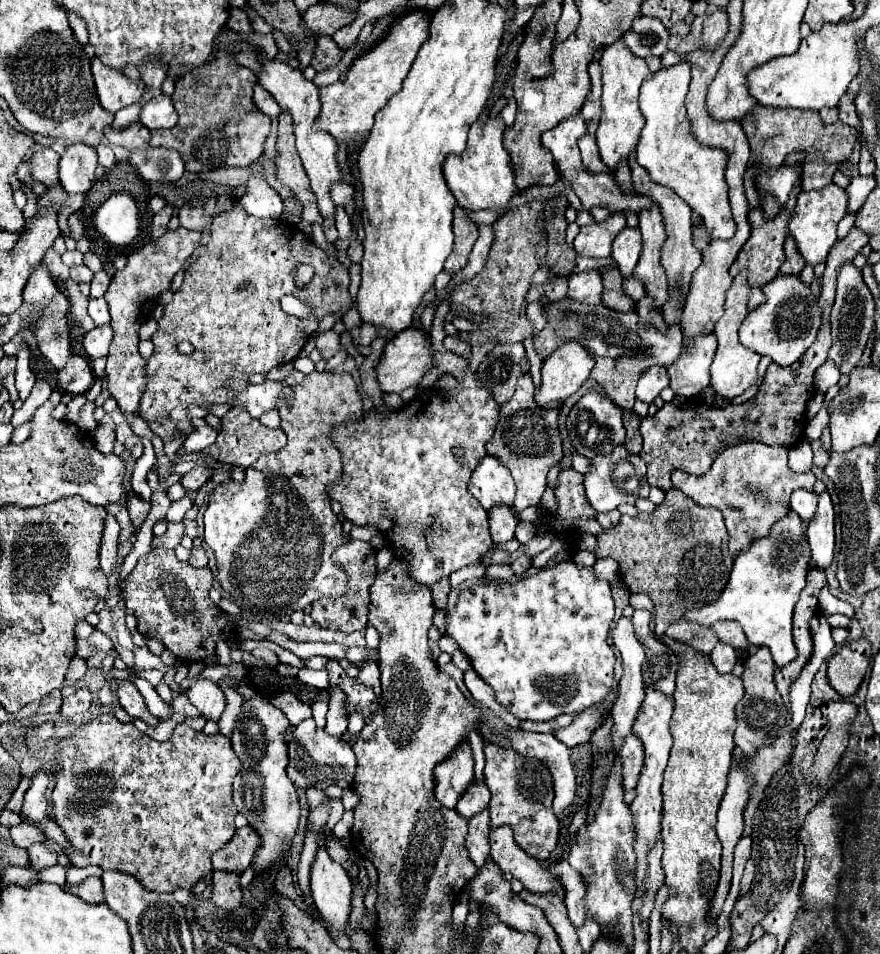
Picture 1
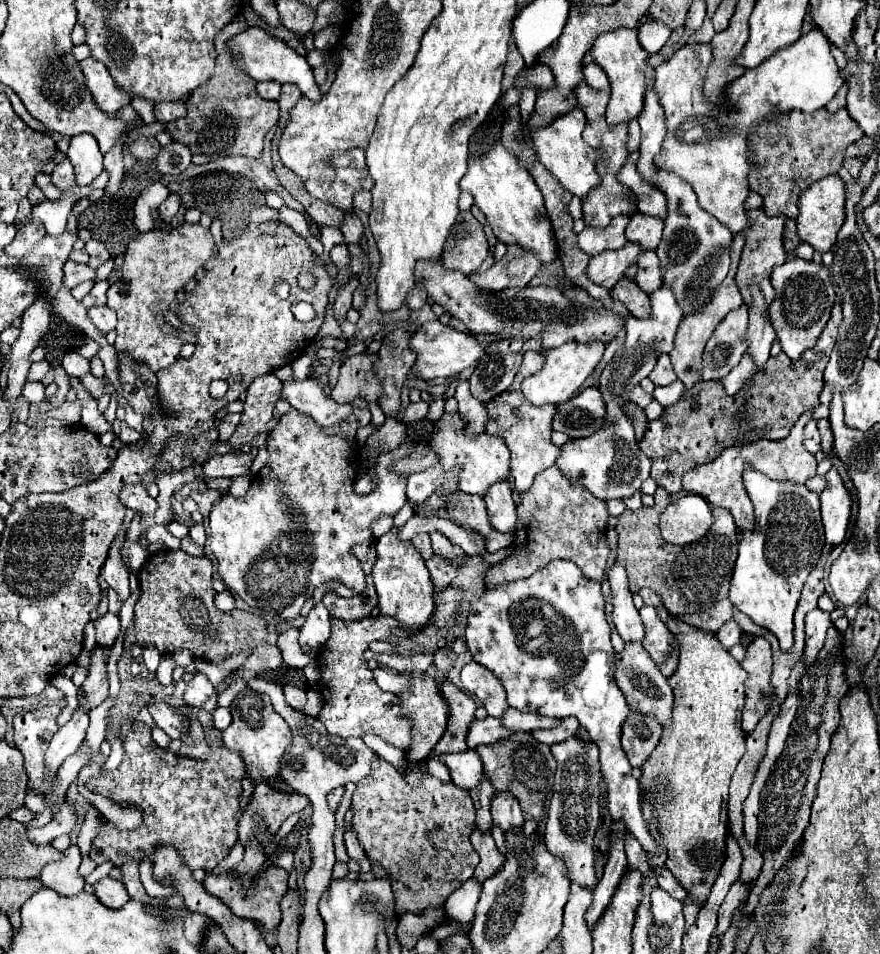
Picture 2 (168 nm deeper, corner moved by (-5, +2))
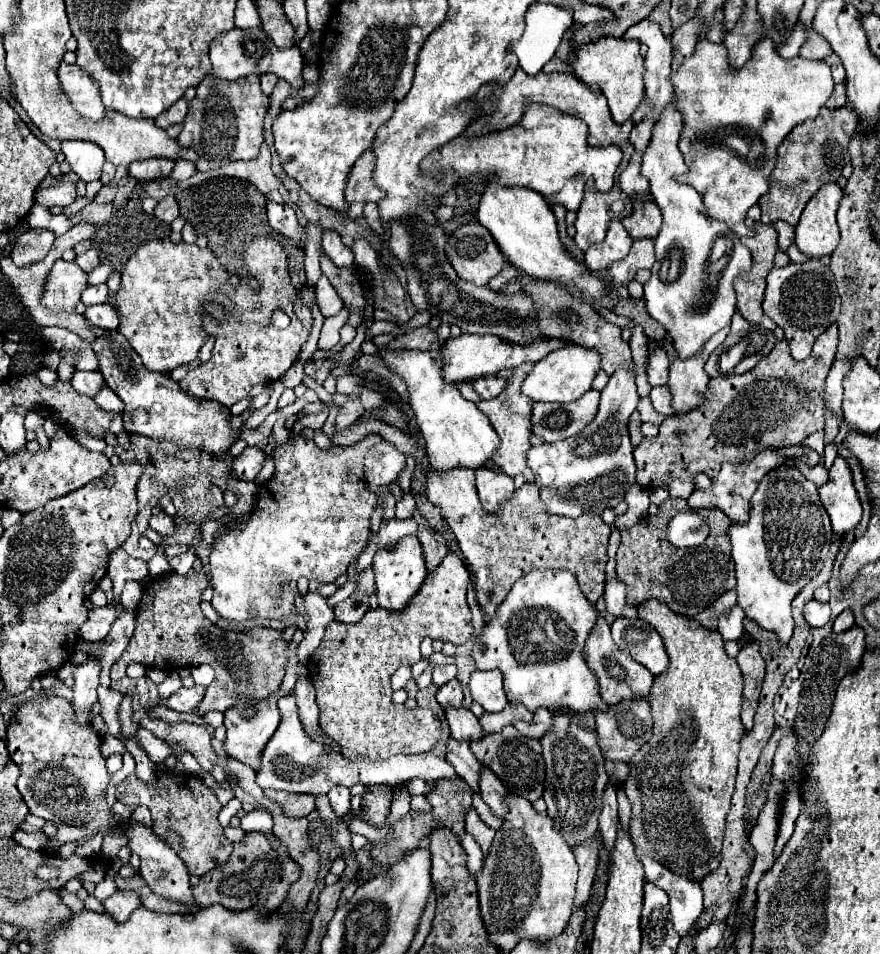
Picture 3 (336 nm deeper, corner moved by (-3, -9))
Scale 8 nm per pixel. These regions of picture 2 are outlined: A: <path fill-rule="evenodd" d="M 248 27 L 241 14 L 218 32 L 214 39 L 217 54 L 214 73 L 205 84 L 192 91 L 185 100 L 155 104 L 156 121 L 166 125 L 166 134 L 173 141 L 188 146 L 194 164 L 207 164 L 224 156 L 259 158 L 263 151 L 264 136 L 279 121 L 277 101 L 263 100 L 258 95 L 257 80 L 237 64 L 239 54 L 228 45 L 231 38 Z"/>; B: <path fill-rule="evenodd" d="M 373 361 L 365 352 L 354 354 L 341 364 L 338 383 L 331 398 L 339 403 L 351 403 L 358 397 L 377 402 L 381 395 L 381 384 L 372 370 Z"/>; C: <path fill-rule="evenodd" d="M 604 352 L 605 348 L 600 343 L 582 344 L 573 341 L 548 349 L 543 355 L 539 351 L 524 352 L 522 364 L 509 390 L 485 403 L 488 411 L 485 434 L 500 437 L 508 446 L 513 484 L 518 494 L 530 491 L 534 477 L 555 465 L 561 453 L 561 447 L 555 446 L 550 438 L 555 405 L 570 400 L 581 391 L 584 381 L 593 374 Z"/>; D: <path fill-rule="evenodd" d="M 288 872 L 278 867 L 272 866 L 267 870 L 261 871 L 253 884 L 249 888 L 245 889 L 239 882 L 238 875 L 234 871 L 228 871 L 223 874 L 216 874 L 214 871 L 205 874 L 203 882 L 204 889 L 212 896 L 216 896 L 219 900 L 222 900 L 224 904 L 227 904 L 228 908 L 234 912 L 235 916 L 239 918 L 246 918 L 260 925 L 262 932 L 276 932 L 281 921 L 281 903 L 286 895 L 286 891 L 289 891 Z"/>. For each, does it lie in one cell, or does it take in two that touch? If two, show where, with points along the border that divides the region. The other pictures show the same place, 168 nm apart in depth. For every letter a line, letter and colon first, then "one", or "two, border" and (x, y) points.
A: two, border (184, 100), (186, 113), (166, 125)
B: one
C: two, border (543, 355), (542, 367), (521, 382), (521, 393), (533, 405), (546, 403), (554, 405)
D: one

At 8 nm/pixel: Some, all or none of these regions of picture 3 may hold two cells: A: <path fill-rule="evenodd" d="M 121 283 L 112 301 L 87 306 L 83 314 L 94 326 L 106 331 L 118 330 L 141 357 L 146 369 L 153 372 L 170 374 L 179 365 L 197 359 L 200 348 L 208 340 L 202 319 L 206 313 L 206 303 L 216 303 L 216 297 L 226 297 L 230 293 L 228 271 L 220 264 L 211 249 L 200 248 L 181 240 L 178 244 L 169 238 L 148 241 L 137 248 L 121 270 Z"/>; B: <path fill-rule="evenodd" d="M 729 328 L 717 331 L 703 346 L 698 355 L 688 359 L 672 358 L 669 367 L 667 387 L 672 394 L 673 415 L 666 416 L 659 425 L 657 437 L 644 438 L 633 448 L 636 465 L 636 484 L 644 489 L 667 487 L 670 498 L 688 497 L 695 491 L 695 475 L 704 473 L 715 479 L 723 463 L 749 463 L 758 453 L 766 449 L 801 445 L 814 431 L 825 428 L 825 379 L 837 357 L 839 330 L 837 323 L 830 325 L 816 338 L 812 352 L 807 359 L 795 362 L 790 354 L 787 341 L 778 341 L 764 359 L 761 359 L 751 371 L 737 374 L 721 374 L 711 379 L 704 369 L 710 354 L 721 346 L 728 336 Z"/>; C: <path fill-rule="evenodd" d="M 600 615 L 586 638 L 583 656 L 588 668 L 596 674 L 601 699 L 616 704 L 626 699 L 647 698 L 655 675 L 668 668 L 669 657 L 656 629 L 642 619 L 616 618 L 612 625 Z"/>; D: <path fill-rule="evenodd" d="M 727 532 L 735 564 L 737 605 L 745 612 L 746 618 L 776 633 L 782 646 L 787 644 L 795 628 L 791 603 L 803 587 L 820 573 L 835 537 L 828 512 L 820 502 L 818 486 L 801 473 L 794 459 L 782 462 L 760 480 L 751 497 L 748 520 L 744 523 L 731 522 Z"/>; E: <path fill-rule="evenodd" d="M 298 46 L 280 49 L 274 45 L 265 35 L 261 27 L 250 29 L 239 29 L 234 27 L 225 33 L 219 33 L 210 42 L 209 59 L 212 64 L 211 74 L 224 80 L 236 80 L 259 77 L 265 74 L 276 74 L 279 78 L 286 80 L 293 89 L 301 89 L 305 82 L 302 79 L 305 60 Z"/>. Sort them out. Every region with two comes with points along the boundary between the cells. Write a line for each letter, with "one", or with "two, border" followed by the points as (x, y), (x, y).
A: two, border (112, 301), (118, 317), (117, 329)
B: two, border (710, 377), (704, 391), (704, 401), (692, 410), (681, 414), (673, 414)
C: two, border (611, 626), (610, 635), (615, 643), (654, 675)
D: one
E: one

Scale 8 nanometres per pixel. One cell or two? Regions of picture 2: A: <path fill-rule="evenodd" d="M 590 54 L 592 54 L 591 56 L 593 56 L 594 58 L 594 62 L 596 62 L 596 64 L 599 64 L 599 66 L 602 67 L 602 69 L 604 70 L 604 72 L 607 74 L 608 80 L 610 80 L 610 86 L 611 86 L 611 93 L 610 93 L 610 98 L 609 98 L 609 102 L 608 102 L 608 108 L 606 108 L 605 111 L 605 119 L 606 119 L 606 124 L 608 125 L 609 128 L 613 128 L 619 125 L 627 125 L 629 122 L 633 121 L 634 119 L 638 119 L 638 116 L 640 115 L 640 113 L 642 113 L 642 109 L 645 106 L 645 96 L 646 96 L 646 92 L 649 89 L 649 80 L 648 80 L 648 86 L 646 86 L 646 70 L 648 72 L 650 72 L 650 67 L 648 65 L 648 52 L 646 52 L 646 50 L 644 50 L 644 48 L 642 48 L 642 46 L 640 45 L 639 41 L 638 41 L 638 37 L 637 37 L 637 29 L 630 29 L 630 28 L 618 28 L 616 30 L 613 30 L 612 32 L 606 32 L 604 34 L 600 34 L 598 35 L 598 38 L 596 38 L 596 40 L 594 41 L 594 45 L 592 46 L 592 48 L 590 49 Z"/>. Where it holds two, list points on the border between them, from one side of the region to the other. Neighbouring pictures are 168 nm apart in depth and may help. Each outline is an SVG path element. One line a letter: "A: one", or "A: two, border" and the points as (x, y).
A: one

